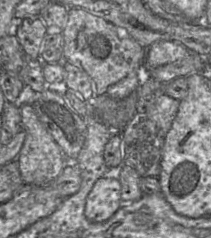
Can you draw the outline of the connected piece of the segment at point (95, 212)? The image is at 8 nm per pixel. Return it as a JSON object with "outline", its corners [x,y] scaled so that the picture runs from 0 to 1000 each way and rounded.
{"outline":[[[469,748],[412,824],[398,895],[436,933],[512,924],[578,861],[559,748]]]}

